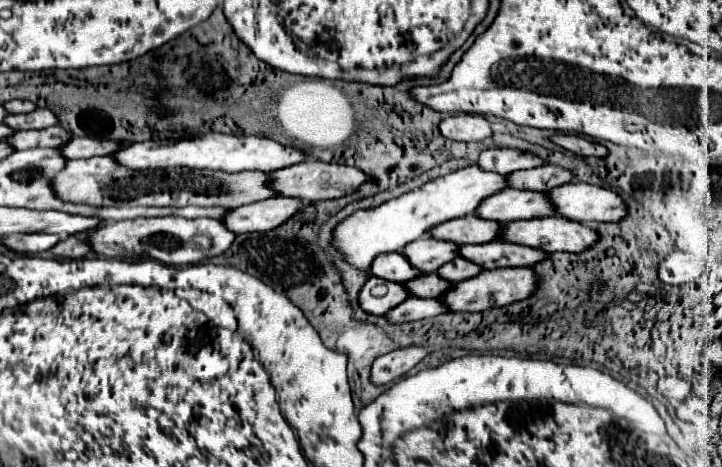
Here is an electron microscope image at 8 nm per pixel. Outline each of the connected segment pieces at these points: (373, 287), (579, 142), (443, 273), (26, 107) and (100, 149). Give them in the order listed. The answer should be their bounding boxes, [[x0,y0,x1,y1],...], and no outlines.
[[359,276,409,316],[549,134,608,156],[437,258,481,284],[3,100,35,114],[59,136,119,158]]

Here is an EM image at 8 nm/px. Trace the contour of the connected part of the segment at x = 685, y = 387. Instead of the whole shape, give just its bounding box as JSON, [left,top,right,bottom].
[657,378,691,402]

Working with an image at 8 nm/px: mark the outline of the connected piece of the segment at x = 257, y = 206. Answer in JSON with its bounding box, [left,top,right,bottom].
[223,198,299,232]

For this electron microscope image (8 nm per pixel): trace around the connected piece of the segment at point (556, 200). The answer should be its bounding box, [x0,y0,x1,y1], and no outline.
[547,182,625,222]

